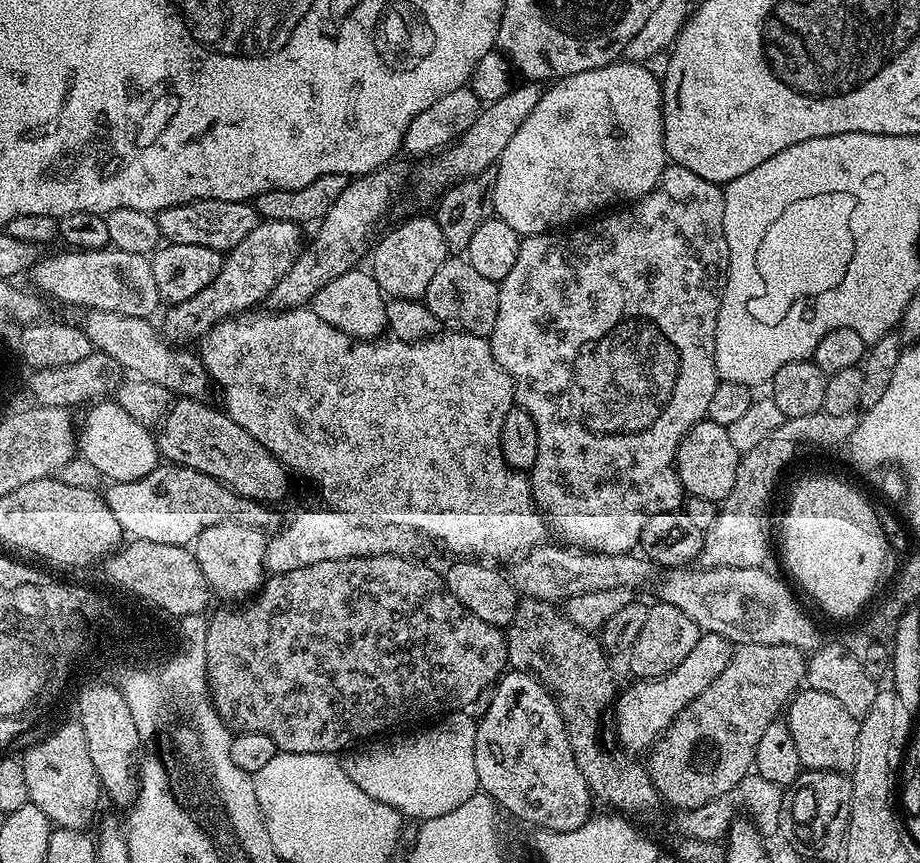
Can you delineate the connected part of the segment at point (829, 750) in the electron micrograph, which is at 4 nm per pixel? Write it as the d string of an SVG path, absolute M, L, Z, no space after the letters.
M810 687L797 692L786 705L786 723L790 738L794 738L794 746L798 749L798 758L805 769L851 773L858 754L860 720L830 694L822 694L822 690Z

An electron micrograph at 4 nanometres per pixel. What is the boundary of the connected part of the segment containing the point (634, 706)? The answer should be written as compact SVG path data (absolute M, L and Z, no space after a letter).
M705 632L698 638L694 650L674 666L665 676L658 676L654 680L636 682L633 688L628 688L619 693L614 700L614 713L616 712L616 736L620 739L620 744L625 753L632 752L647 753L652 745L664 735L665 730L672 725L674 718L702 690L726 670L734 651L732 641L722 638L713 632Z

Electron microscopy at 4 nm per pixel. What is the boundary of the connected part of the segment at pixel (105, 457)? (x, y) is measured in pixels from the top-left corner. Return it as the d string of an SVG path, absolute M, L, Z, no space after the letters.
M105 398L93 403L92 408L84 416L84 425L78 428L78 452L86 458L86 462L92 463L100 471L105 481L121 484L122 482L134 482L138 478L146 478L150 470L154 470L161 463L160 448L156 445L156 436L142 422L134 422L122 406L116 404L115 399Z

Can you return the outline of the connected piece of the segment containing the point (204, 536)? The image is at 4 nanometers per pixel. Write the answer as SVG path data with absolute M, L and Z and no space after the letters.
M223 520L218 526L210 526L210 530L202 530L202 534L194 541L194 553L198 566L205 574L211 591L221 596L224 602L244 602L256 595L266 579L264 559L266 558L266 546L268 536L263 531L249 524L239 524L238 521Z

